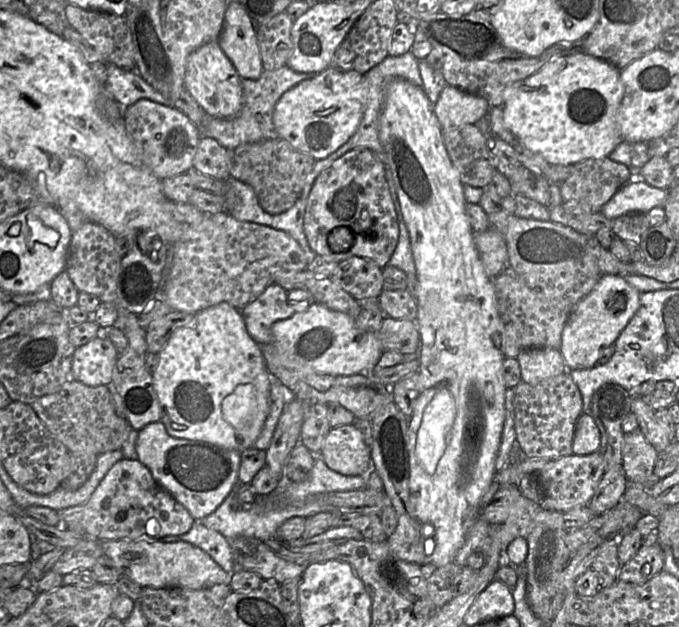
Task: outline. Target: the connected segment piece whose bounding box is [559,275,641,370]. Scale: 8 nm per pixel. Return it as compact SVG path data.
M603 275L593 290L572 310L562 332L560 353L568 370L586 369L597 365L602 351L615 343L640 304L641 293L623 276Z

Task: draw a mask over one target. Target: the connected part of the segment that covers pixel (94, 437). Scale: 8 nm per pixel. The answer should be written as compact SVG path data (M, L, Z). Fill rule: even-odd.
M72 380L58 391L38 398L31 407L70 453L92 453L99 456L108 451L120 450L133 430L126 418L116 415L111 402L110 387L88 386Z

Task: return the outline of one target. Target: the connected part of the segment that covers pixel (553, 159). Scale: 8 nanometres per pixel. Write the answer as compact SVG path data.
M583 51L556 55L533 75L506 86L503 93L503 122L505 127L517 137L530 151L541 155L550 165L574 165L588 159L607 157L621 142L623 137L617 123L617 113L624 97L625 87L620 71L609 62L591 56Z

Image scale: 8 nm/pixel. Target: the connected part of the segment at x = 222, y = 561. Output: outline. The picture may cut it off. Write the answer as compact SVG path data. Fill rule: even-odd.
M195 521L191 529L182 535L165 536L157 540L162 543L188 542L209 554L225 572L234 574L230 540L218 531L207 528L201 521Z

